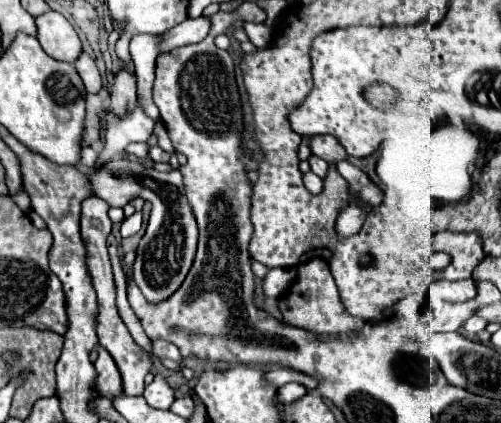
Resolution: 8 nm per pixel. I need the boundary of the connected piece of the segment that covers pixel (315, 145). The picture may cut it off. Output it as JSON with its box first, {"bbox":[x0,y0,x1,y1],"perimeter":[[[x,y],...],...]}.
{"bbox":[310,135,348,163],"perimeter":[[[332,135],[310,137],[310,151],[312,151],[312,155],[322,157],[328,163],[338,163],[348,157],[346,151],[342,149],[342,145],[338,143],[338,139],[334,139]]]}

